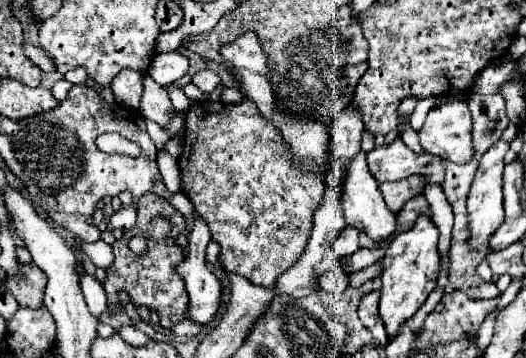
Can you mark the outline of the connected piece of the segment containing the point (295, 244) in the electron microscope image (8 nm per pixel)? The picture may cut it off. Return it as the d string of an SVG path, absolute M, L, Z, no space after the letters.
M244 100L240 104L224 104L224 102L196 102L190 106L188 114L186 114L186 148L184 154L178 158L180 164L180 172L182 172L182 190L190 196L190 202L194 204L196 212L210 224L210 232L212 232L212 240L220 244L220 254L218 254L218 262L224 270L234 272L238 276L244 276L246 280L250 280L254 286L274 286L276 278L282 276L304 252L306 248L306 240L310 238L310 228L312 228L312 216L314 216L314 208L318 208L320 200L322 200L322 192L324 192L324 182L314 176L312 172L304 172L298 166L292 164L292 156L284 146L282 134L278 132L278 128L260 116L258 108L254 102Z

